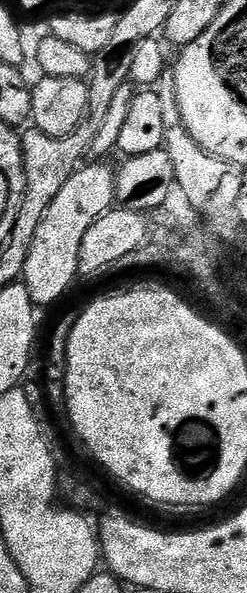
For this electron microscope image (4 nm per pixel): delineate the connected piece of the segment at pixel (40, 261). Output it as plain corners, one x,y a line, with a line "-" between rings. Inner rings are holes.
104,164
88,165
81,165
74,176
66,180
62,192
54,196
54,204
46,208
46,216
42,216
42,224
38,224
38,232
34,235
34,244
30,244
30,256
26,256
22,281
30,292
33,306
37,308
62,301
64,293
75,284
80,274
82,240
85,239
86,232
90,232
94,220
113,209
116,202
113,171
108,171

